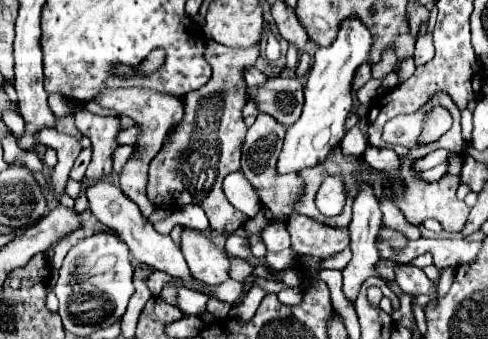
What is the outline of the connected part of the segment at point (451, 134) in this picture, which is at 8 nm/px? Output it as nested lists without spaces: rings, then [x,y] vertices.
[[[450,103],[446,109],[452,113],[454,123],[452,123],[450,131],[446,131],[446,133],[444,133],[438,141],[434,141],[432,145],[436,145],[436,149],[440,149],[440,147],[450,147],[452,151],[460,151],[460,147],[466,149],[466,147],[468,147],[468,141],[462,137],[462,129],[460,129],[460,111],[456,109],[454,103]]]

